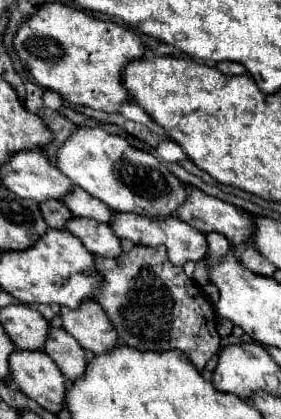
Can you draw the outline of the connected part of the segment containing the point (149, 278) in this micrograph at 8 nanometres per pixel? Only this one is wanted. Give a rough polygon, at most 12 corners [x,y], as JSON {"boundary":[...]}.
{"boundary":[[164,249],[96,257],[122,345],[220,349],[216,309]]}

